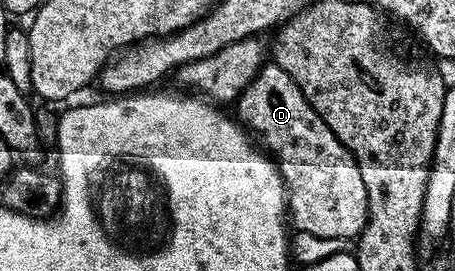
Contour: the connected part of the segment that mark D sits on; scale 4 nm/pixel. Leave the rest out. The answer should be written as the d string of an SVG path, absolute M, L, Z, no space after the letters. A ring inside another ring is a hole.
M267 62L258 70L258 76L250 82L248 89L244 89L242 96L236 100L237 107L236 115L243 128L255 136L258 134L266 142L265 150L278 164L278 172L286 184L286 206L292 227L294 223L293 230L312 233L321 239L357 240L368 217L368 193L364 189L364 177L360 177L360 169L350 150L338 140L332 129L328 129L316 109L308 105L296 81L292 81L292 77L288 77L288 73L284 73L277 63Z

